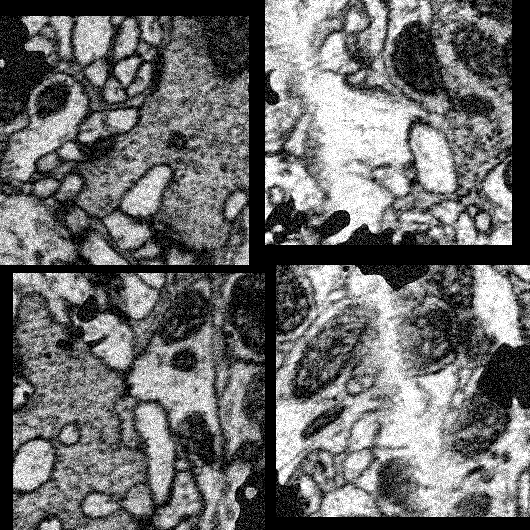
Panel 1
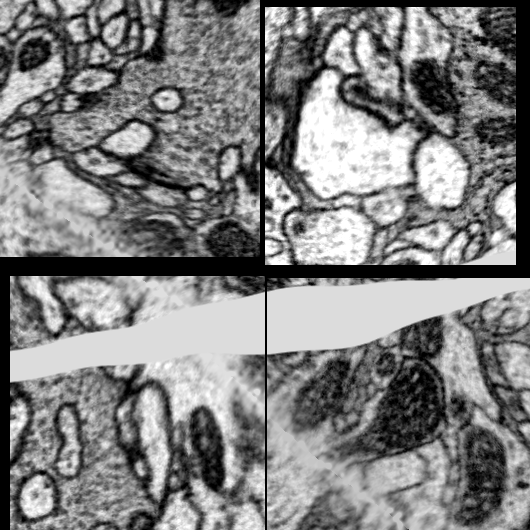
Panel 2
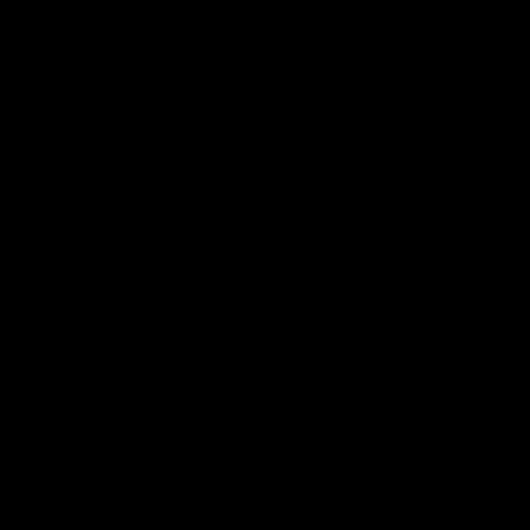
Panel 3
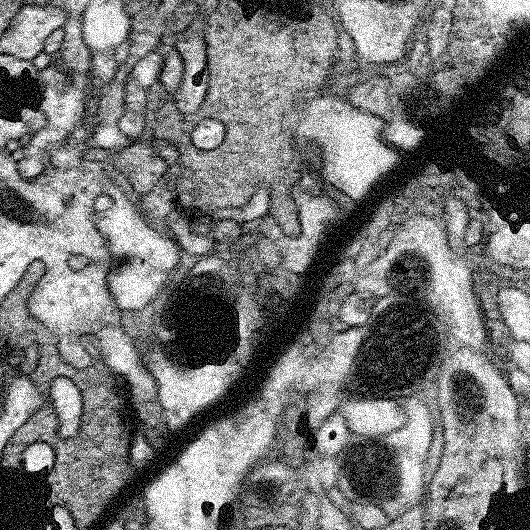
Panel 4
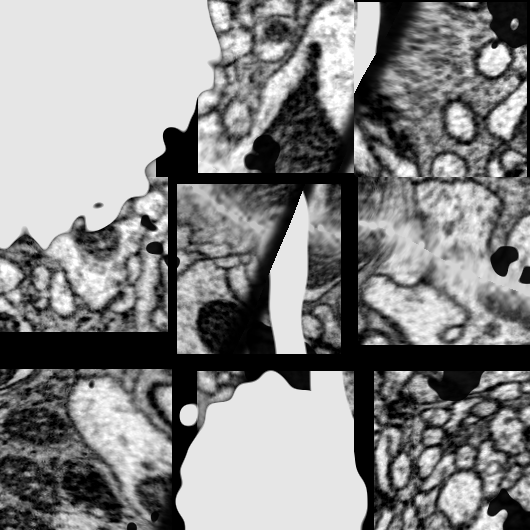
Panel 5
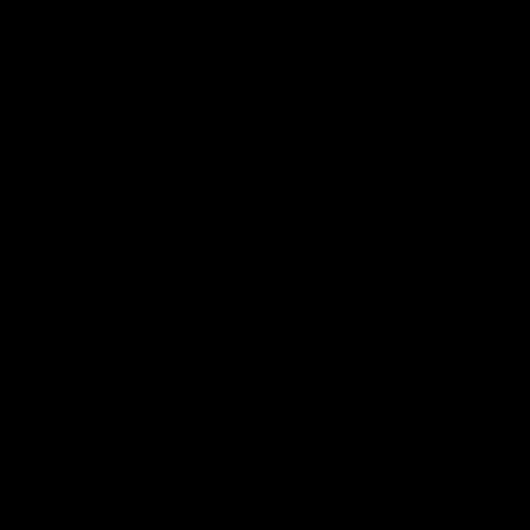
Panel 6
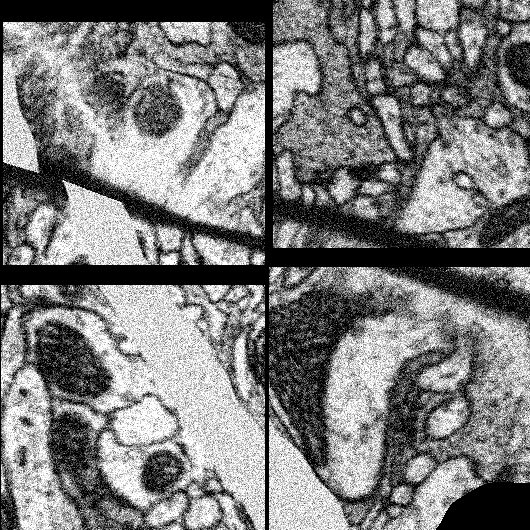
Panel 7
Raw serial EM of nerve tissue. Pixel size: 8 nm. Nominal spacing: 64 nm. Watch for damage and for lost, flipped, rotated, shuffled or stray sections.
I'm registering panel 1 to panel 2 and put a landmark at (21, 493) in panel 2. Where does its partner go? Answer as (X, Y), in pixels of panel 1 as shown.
(19, 460)

